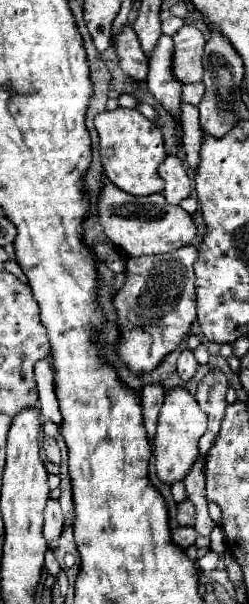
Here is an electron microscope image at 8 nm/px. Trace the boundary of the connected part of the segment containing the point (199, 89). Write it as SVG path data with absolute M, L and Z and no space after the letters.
M203 83L183 85L183 101L191 103L191 105L199 105L203 93L205 93L205 85L203 85Z

